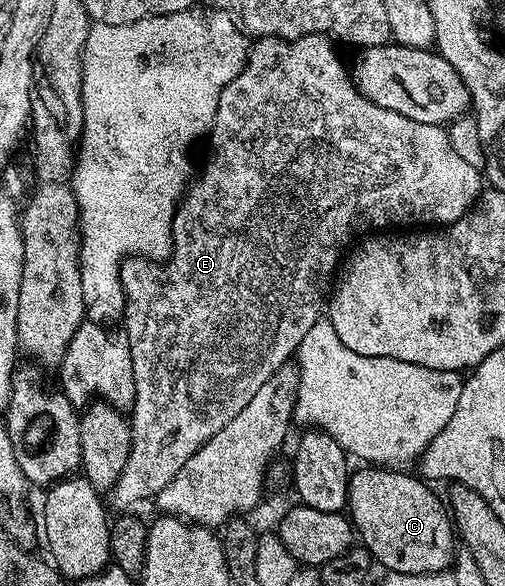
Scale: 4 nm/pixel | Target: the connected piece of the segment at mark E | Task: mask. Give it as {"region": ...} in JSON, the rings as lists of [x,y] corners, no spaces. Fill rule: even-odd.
{"region":[[[319,34],[301,36],[295,40],[286,40],[282,36],[259,36],[249,45],[246,64],[240,74],[236,74],[236,78],[232,78],[232,82],[224,86],[220,94],[214,125],[208,130],[210,153],[206,156],[206,165],[199,176],[197,173],[191,179],[186,195],[178,202],[172,226],[174,247],[171,248],[170,255],[164,263],[143,260],[141,256],[132,256],[122,261],[118,277],[122,283],[124,313],[126,312],[124,335],[130,343],[132,374],[136,378],[136,398],[128,416],[132,446],[120,478],[108,493],[111,509],[130,510],[133,509],[130,508],[133,504],[138,504],[141,500],[153,501],[157,498],[160,490],[164,490],[164,486],[168,486],[168,482],[172,482],[172,478],[180,474],[184,462],[188,462],[188,458],[192,458],[192,454],[196,454],[200,446],[220,434],[220,430],[224,430],[224,426],[228,426],[228,422],[232,422],[232,418],[236,418],[236,414],[240,414],[240,410],[244,410],[244,406],[252,402],[256,390],[260,390],[260,386],[264,386],[264,382],[268,382],[268,378],[272,378],[272,374],[297,353],[300,342],[304,342],[304,334],[312,330],[317,320],[323,319],[324,305],[327,303],[332,281],[339,271],[340,261],[356,238],[375,230],[398,230],[403,226],[455,224],[474,207],[483,191],[483,173],[468,166],[468,162],[464,162],[464,158],[460,158],[456,150],[452,150],[450,133],[443,125],[412,122],[412,118],[404,118],[404,114],[384,110],[384,106],[376,106],[376,102],[364,98],[364,94],[360,94],[354,85],[347,61],[345,64],[330,44],[333,44],[331,37]]]}

